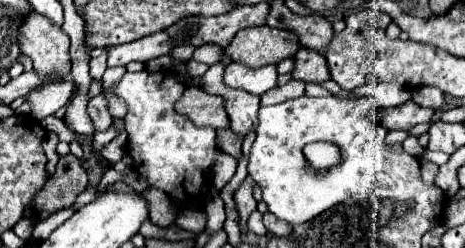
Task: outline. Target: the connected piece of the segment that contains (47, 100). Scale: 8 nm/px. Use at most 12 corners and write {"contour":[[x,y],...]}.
{"contour":[[74,81],[48,83],[26,95],[32,115],[56,115],[72,97]]}

